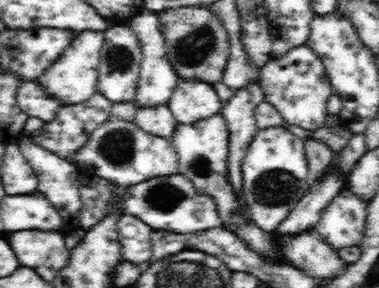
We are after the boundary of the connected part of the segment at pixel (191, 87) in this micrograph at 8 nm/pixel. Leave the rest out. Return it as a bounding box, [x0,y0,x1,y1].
[166,80,223,125]

